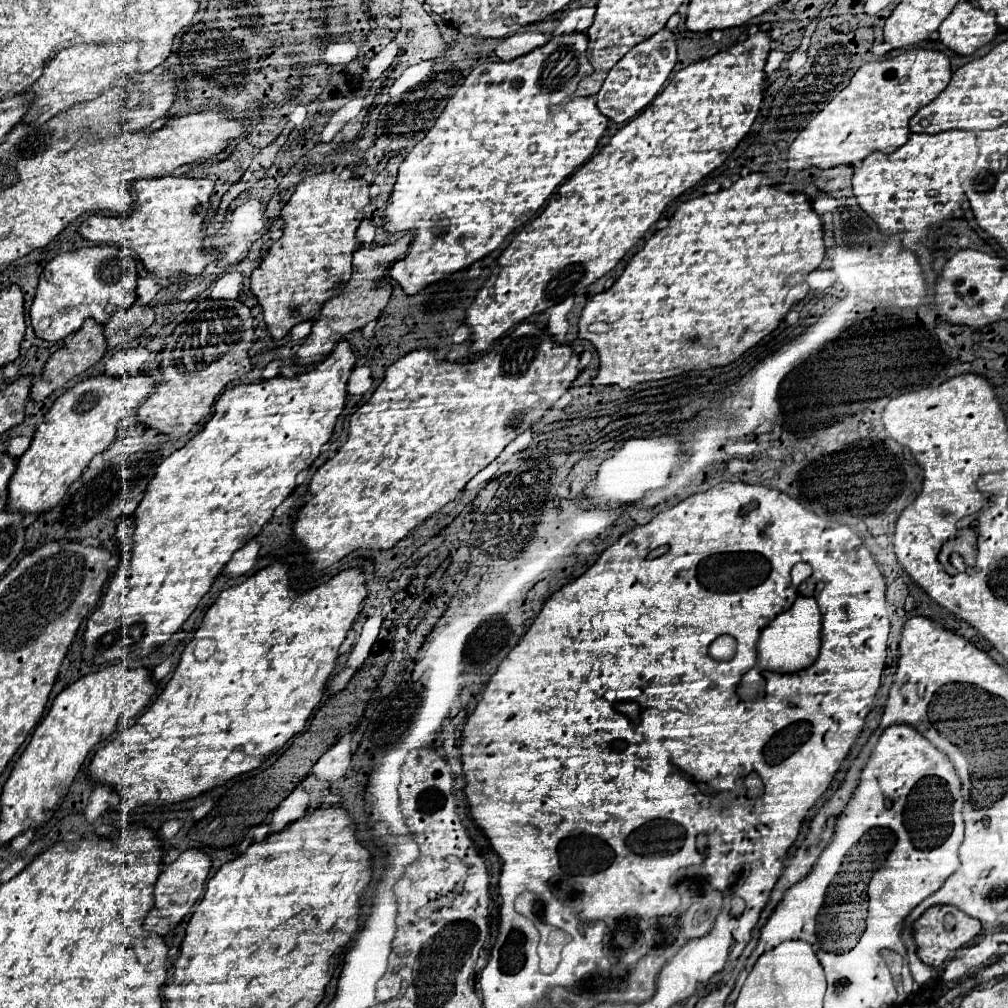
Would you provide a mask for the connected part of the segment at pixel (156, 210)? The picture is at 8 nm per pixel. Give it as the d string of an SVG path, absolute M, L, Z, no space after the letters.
M164 176L154 179L141 179L136 181L131 190L137 194L136 209L130 215L118 215L118 217L102 217L102 215L86 215L80 225L80 235L92 243L98 245L118 245L134 251L140 261L144 263L144 269L148 273L154 273L156 277L174 277L174 275L200 275L208 263L212 263L216 257L212 253L204 253L204 221L208 217L210 209L210 195L214 193L214 183L210 179L190 179L181 176Z

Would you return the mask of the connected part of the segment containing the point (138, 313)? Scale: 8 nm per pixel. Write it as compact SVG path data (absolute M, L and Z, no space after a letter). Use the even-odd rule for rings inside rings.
M134 303L128 309L118 311L106 325L104 335L108 341L108 351L116 349L122 343L130 343L140 337L154 323L154 311L148 305Z

